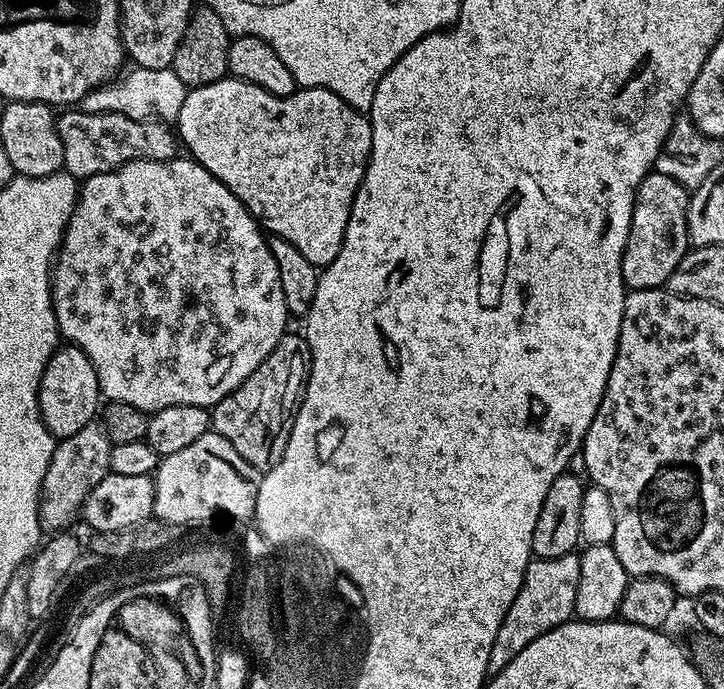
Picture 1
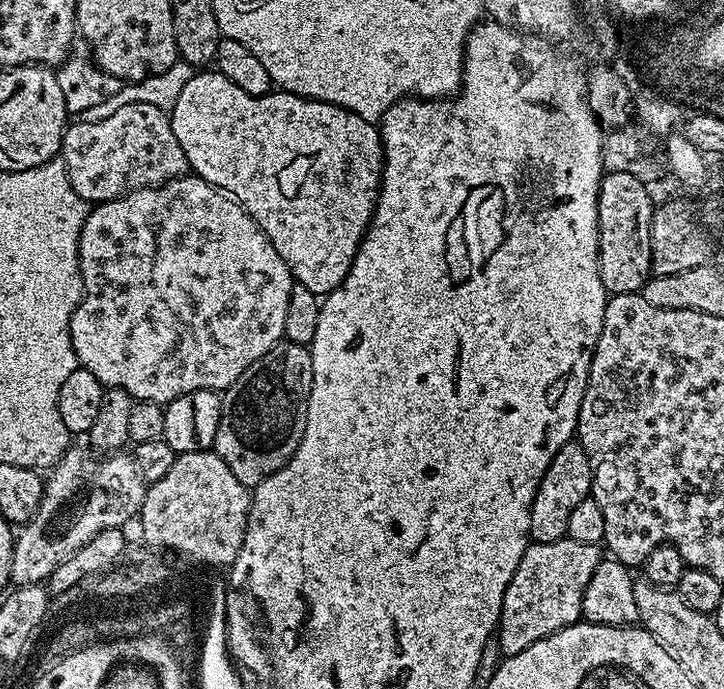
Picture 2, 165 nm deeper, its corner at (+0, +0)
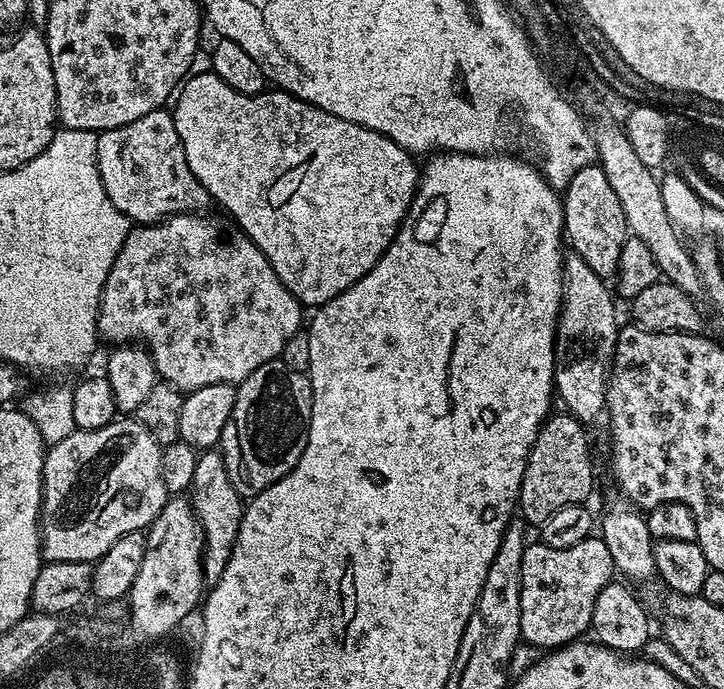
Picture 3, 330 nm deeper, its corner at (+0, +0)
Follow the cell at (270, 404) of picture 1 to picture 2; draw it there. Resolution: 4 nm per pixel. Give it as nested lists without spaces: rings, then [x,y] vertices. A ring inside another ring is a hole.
[[[281,342],[276,344],[258,362],[223,389],[220,402],[220,421],[214,451],[234,470],[234,478],[250,490],[255,490],[266,478],[282,470],[302,442],[308,417],[308,399],[312,389],[312,354],[305,345]]]

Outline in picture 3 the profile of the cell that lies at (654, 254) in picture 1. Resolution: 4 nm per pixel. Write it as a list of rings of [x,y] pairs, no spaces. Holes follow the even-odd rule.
[[[592,163],[580,169],[563,189],[564,227],[571,251],[594,270],[594,274],[605,278],[615,277],[618,270],[618,254],[630,235],[626,214],[622,214],[622,202],[599,163]]]

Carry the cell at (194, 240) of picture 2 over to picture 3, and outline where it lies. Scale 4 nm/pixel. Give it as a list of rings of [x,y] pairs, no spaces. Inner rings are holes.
[[[187,212],[181,216],[166,216],[156,224],[142,224],[133,227],[129,231],[126,242],[122,242],[122,250],[118,258],[114,258],[114,266],[106,278],[106,286],[100,295],[100,309],[96,319],[96,330],[101,341],[113,340],[116,346],[125,342],[143,342],[148,353],[152,355],[152,361],[156,367],[156,375],[163,383],[172,384],[175,388],[185,393],[198,390],[202,386],[214,386],[215,384],[234,384],[239,386],[247,376],[254,374],[258,366],[277,359],[282,354],[286,342],[294,338],[294,334],[301,331],[300,311],[302,305],[290,290],[274,274],[266,254],[243,232],[231,219],[220,216],[208,216],[209,214],[193,214]]]

